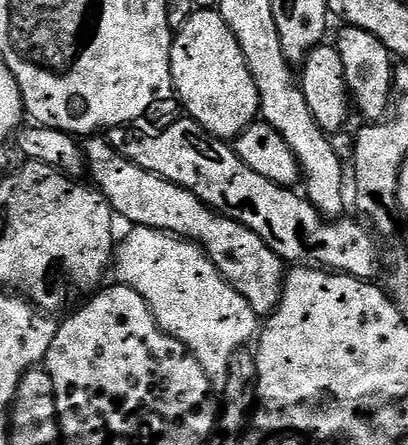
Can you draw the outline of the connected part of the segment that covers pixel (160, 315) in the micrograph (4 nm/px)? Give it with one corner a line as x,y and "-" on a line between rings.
136,226
131,231
115,249
115,279
142,294
160,329
181,340
198,358
213,389
223,389
230,358
257,335
258,317
254,310
236,287
224,279
199,243
156,228

